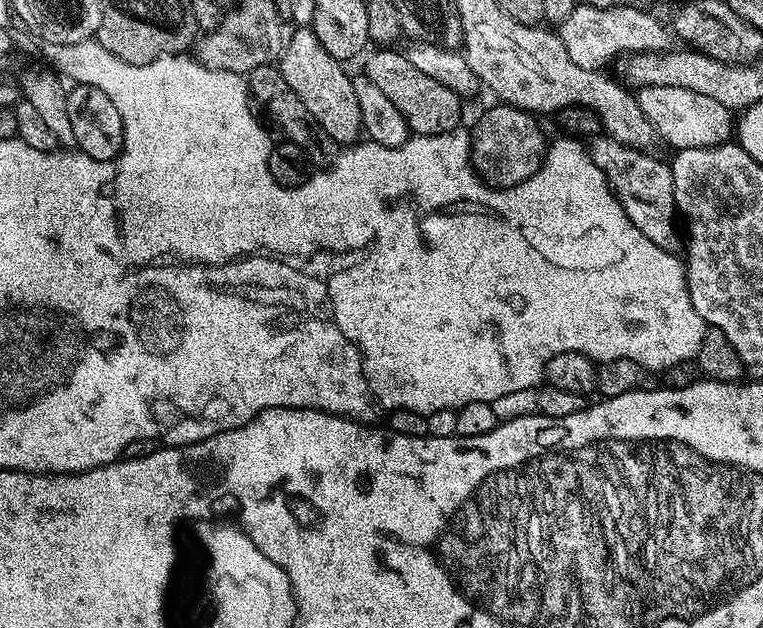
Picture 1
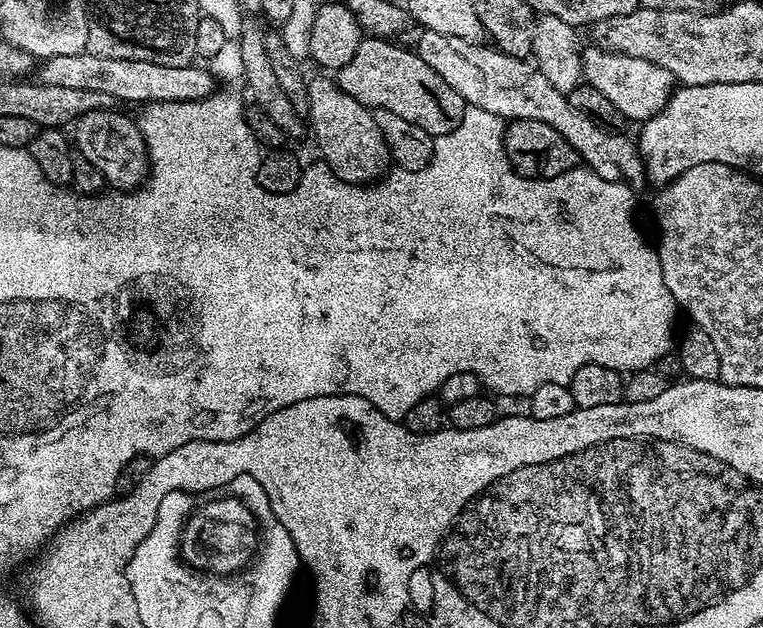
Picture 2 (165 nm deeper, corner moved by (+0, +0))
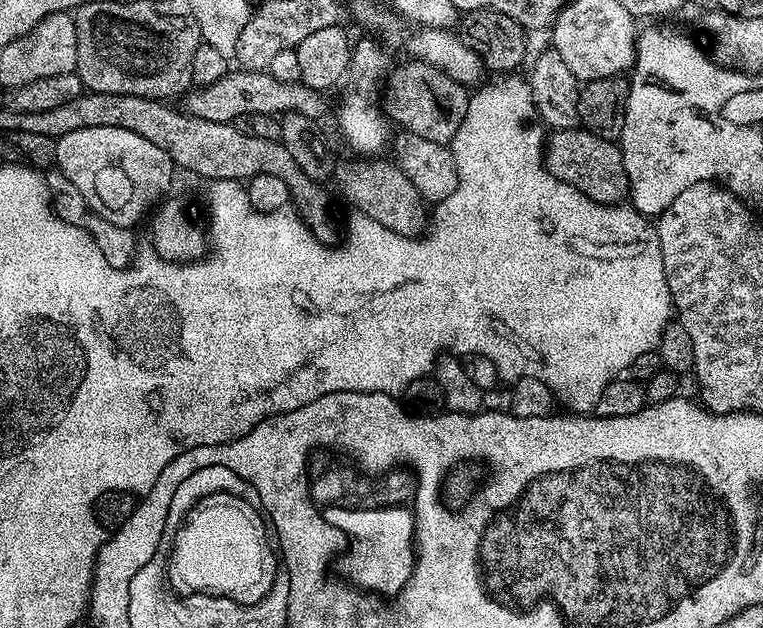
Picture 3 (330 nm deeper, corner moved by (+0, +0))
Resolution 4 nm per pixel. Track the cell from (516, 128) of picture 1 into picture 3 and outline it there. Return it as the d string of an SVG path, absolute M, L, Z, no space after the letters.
M582 126L555 129L551 135L544 146L544 167L554 174L554 178L574 186L601 206L619 205L623 201L620 199L629 195L628 175L617 141L598 138L598 134L588 132Z

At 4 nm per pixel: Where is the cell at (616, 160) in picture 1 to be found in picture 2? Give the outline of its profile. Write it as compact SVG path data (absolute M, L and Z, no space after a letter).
M427 30L419 34L421 36L414 43L414 51L422 58L422 62L426 62L426 66L430 66L430 70L434 70L434 74L442 74L449 86L454 86L454 90L462 94L465 105L490 110L490 114L498 114L504 122L546 122L546 126L554 126L554 130L558 130L558 134L562 134L562 138L574 146L577 157L594 174L608 176L608 168L617 168L623 183L633 189L640 190L646 184L639 143L624 132L607 132L598 126L598 122L594 122L594 118L586 118L586 114L570 103L565 93L554 88L531 59L511 56L484 42L463 40Z

